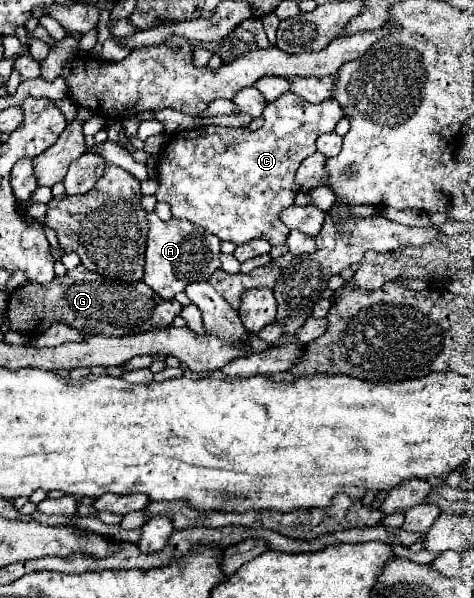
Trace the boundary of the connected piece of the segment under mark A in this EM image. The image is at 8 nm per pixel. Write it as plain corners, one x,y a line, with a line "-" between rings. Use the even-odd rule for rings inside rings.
147,213
149,221
149,235
147,235
147,257
145,257
145,275
143,281
163,299
175,297
179,291
185,291
187,283
195,279
207,281
215,269
221,267
219,263
219,237
211,235
211,231
203,227
195,227
195,223
187,219
161,221
155,213

